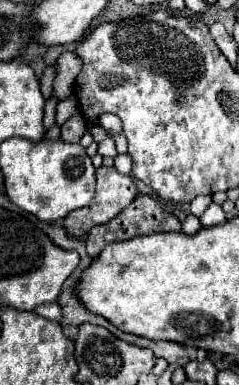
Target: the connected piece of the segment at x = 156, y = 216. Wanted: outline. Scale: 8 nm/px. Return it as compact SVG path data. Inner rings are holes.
M137 195L135 201L123 209L117 217L113 217L109 223L97 225L89 231L87 235L87 253L91 255L91 259L95 259L99 255L99 251L103 251L103 247L117 243L117 241L129 241L133 237L141 237L141 235L151 235L151 233L161 233L161 231L181 231L181 223L177 221L175 215L167 213L161 209L161 205L157 201L153 201L149 195Z

